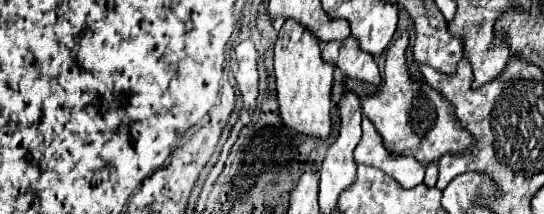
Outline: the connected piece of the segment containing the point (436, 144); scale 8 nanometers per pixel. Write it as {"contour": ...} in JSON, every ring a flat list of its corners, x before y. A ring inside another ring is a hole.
{"contour":[[402,33,402,37,388,47,382,85,374,95,362,101,362,113,374,123,388,151,410,155,424,167,440,161,440,157,446,153,466,153,476,145,476,139,472,139,472,135,460,127,460,121,452,113,452,105,444,97,440,97,426,81,422,85,412,81,406,67,406,47,408,33]]}

